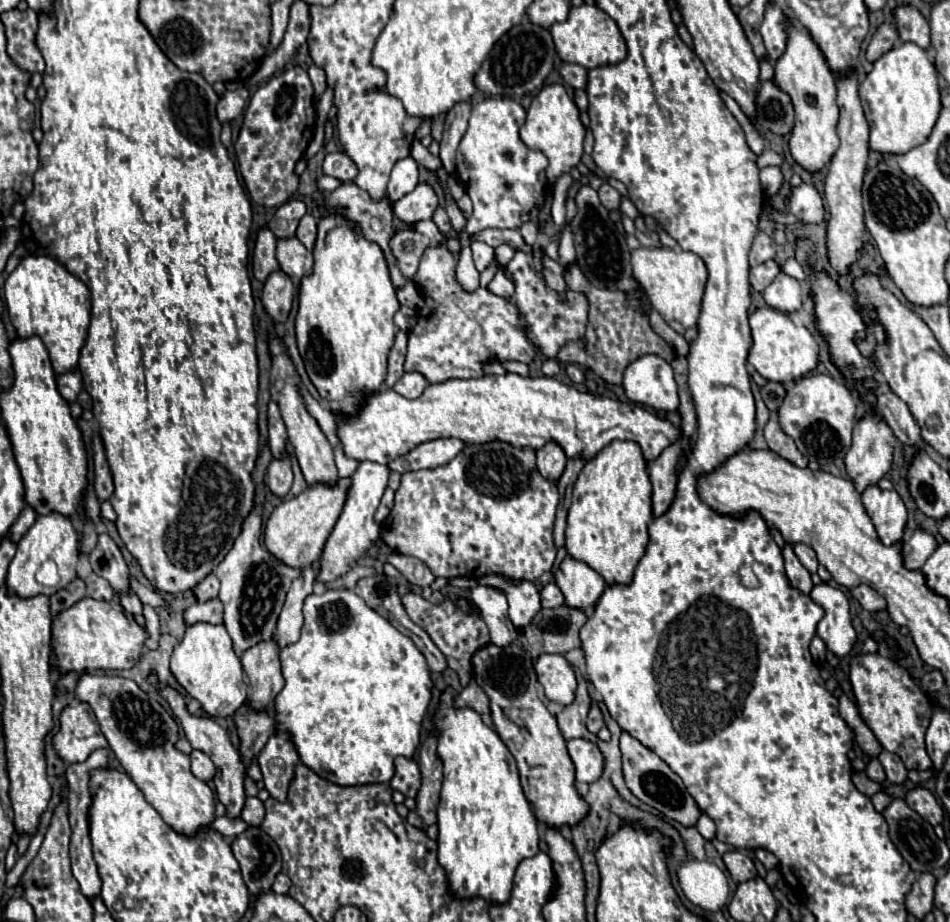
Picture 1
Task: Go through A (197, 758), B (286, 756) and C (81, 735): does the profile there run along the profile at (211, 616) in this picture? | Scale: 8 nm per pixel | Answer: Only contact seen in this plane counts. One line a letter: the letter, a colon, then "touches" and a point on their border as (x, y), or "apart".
A: apart
B: apart
C: apart

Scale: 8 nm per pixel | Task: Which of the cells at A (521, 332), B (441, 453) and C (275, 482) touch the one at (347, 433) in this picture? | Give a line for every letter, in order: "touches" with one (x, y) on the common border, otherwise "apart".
A: touches (456, 378)
B: touches (426, 442)
C: apart

